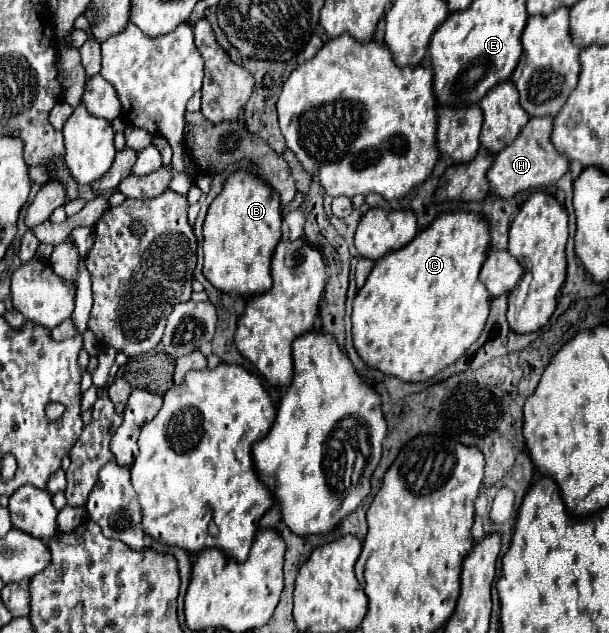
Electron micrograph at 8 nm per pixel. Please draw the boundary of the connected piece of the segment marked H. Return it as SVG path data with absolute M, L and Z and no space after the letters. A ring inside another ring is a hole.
M531 117L529 123L523 127L521 135L513 145L505 147L493 161L493 165L487 171L487 179L491 185L491 193L501 199L511 199L513 195L529 189L541 189L555 185L569 169L569 161L565 155L553 151L553 145L549 143L549 131L553 127L553 119L549 117Z

